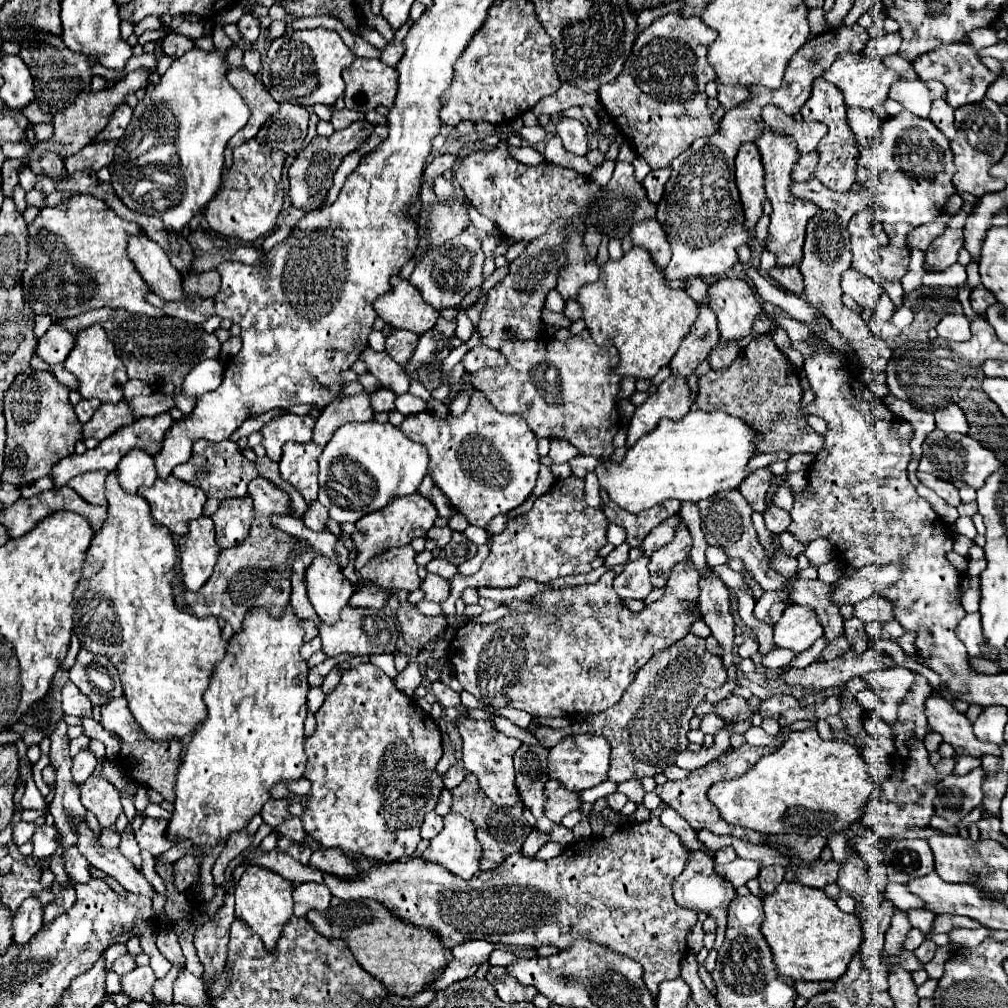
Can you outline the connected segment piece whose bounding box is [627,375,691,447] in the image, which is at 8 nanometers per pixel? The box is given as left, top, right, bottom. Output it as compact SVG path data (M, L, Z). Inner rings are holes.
M669 375L659 387L657 393L651 395L641 407L635 409L635 415L627 429L627 447L635 445L639 437L651 433L657 427L657 421L663 417L671 421L679 421L691 409L689 385L683 377Z

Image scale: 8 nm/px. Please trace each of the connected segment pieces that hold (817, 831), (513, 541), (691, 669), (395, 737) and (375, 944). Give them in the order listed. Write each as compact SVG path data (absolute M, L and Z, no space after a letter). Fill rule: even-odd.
M817 729L795 731L775 753L761 757L743 777L715 783L709 801L731 825L749 827L763 835L799 833L829 837L861 817L861 807L875 789L869 765L855 745L819 737Z
M567 477L555 481L551 491L541 495L533 507L507 521L505 529L491 539L491 549L487 559L481 563L479 573L465 577L465 587L515 587L521 579L533 579L539 583L549 583L557 577L565 575L575 575L575 573L589 573L591 571L591 561L597 557L597 549L607 543L607 523L605 515L601 509L593 509L585 503L583 499L583 479L579 477Z
M687 635L669 649L657 653L647 665L643 665L635 681L623 693L621 701L613 705L613 709L605 709L605 713L591 715L589 721L579 723L577 729L575 723L563 729L537 727L533 735L545 749L557 745L565 735L575 733L603 735L609 739L613 747L609 781L623 783L629 779L655 777L675 761L677 753L687 749L689 721L693 717L693 709L703 703L705 691L723 687L725 683L727 683L727 671L723 667L723 661L705 649L705 639Z
M371 663L343 671L339 685L327 695L315 717L317 731L305 741L305 779L311 781L307 805L303 805L305 811L301 815L305 831L313 835L319 845L341 849L351 859L365 857L395 863L403 857L411 857L421 841L419 827L423 817L435 809L443 791L443 777L435 771L443 755L441 731L435 719L417 707L415 699L401 693L393 681Z
M333 897L329 909L309 911L307 921L327 939L343 939L355 955L357 963L369 975L381 981L389 993L401 997L413 997L421 993L453 959L451 951L441 945L437 935L427 929L403 923L401 919L393 917L385 905L373 899L343 901Z

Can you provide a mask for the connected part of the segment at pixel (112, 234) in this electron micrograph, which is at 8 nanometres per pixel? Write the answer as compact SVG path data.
M77 195L75 199L67 201L67 205L45 207L29 225L29 261L27 271L23 273L23 289L27 295L27 303L35 313L47 313L53 319L75 317L101 307L121 307L129 313L161 317L163 311L153 307L145 299L145 295L151 293L149 285L143 281L143 277L139 277L139 271L127 257L129 237L143 233L145 231L137 223L117 217L117 213L109 209L105 201L95 199L91 195Z

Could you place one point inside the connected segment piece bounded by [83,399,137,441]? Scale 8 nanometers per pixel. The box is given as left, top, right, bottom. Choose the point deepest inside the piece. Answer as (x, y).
(109, 417)

